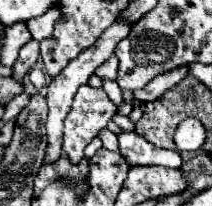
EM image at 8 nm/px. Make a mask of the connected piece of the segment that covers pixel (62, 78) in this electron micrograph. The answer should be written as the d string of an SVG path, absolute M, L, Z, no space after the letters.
M115 21L111 27L107 27L107 29L101 33L101 37L99 37L89 49L85 49L79 57L75 57L73 61L69 61L69 65L59 73L59 77L55 77L55 79L51 81L51 85L47 87L45 99L47 99L47 105L49 105L49 115L47 115L47 121L45 121L45 127L47 127L47 149L45 149L45 161L43 161L43 163L53 163L53 161L57 161L57 159L61 157L63 121L65 121L69 109L71 109L71 103L73 103L73 97L75 97L77 89L79 89L81 85L87 85L87 81L89 81L89 77L95 73L95 69L97 69L99 65L103 65L103 63L113 55L117 43L129 35L131 27L133 27L133 25L127 23L127 21Z

